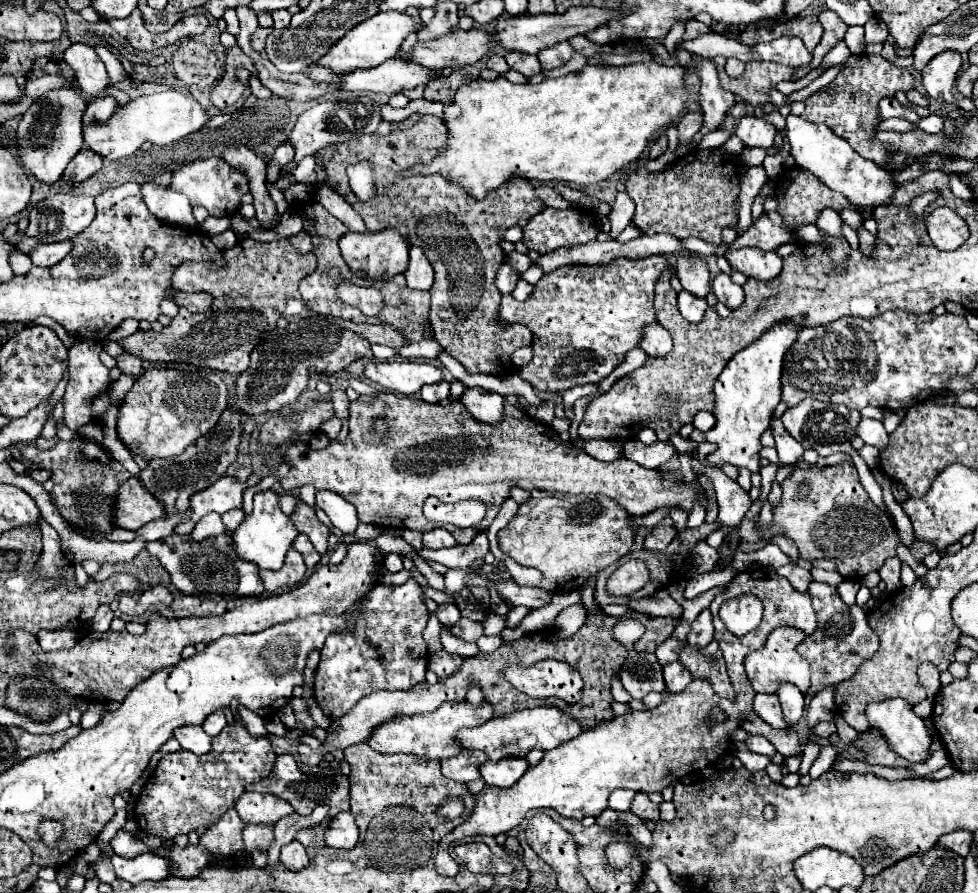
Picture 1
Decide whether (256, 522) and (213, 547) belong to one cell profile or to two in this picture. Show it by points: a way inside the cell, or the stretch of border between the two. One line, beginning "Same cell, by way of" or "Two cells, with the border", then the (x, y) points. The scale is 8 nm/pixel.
Two cells, with the border (231, 533), (230, 539), (233, 542), (233, 549), (236, 551), (236, 554), (242, 560), (247, 560), (249, 563), (256, 564), (256, 566), (259, 569)

